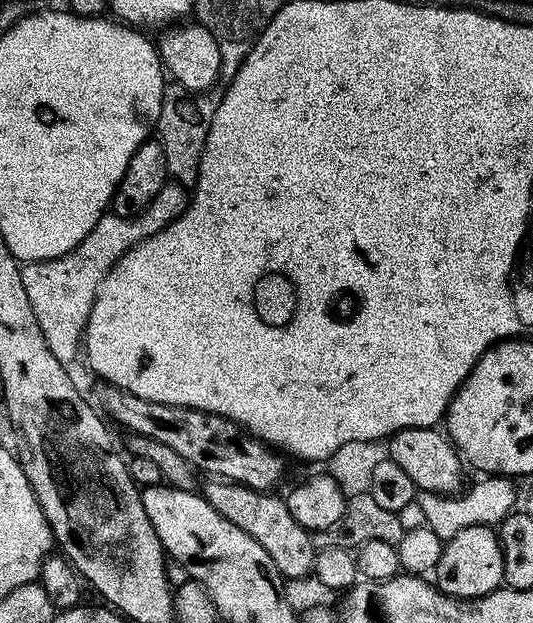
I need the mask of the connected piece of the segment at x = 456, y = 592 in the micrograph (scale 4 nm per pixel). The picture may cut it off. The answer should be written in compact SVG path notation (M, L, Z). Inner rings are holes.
M487 525L470 527L453 541L447 542L435 571L434 581L448 597L461 599L489 597L501 588L505 584L504 549L500 546L497 530Z

